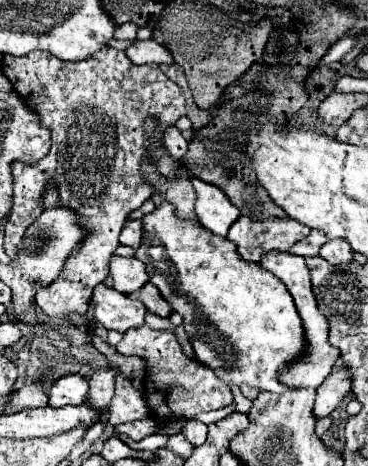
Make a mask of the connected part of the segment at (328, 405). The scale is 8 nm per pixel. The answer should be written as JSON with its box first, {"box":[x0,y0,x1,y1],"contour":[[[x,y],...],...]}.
{"box":[312,369,350,419],"contour":[[[344,369],[332,371],[324,379],[324,383],[316,389],[316,401],[312,407],[312,415],[316,419],[328,417],[348,393],[350,393],[350,373]]]}

